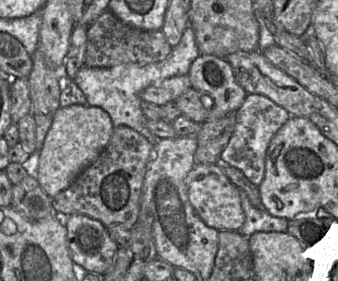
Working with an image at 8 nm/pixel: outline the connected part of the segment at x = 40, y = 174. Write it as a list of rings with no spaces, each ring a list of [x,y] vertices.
[[[74,104],[60,107],[53,116],[38,158],[33,161],[33,173],[41,188],[51,198],[67,189],[79,174],[98,159],[113,134],[110,115],[100,107]]]

